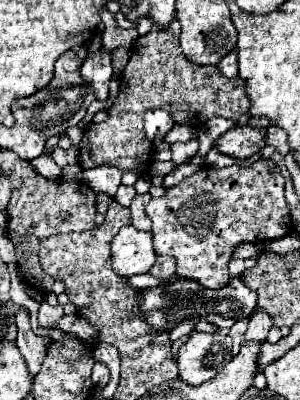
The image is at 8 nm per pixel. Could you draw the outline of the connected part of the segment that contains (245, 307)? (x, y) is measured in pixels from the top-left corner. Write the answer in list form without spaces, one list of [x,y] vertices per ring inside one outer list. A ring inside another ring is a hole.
[[[179,279],[171,285],[159,285],[151,289],[141,291],[141,311],[145,313],[145,321],[161,331],[171,331],[177,327],[181,321],[193,317],[193,315],[203,315],[209,323],[229,329],[233,327],[239,319],[247,319],[257,307],[257,293],[253,293],[247,285],[243,285],[239,279],[233,279],[227,287],[223,289],[205,289],[197,281],[189,279]]]

